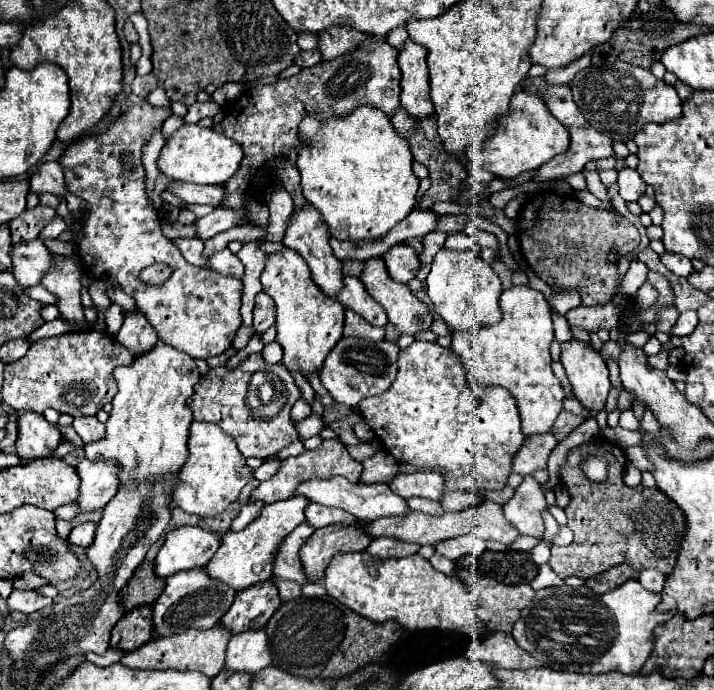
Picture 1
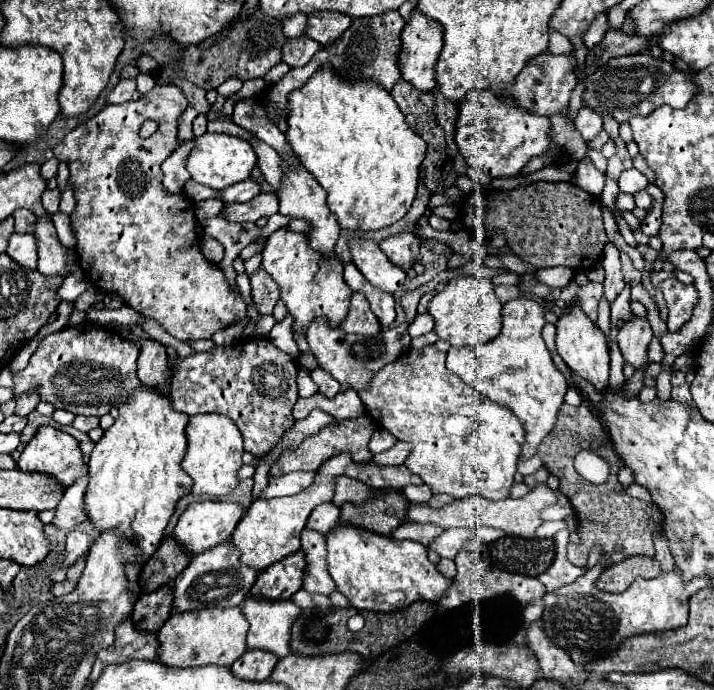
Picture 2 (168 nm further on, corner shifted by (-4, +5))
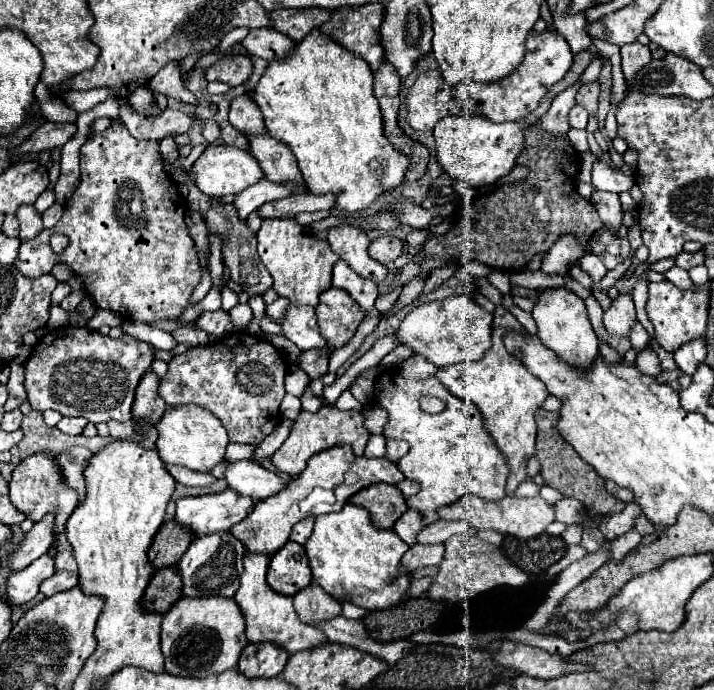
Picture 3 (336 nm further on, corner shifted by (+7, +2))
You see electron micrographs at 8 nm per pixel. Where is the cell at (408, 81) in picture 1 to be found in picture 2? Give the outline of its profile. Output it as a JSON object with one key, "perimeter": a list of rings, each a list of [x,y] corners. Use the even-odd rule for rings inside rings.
{"perimeter":[[[413,11],[411,21],[401,31],[399,69],[401,77],[417,91],[435,89],[435,61],[443,47],[443,29],[433,19]]]}

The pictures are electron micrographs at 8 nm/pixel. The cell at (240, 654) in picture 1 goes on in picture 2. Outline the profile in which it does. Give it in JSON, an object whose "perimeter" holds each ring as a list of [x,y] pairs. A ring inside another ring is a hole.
{"perimeter":[[[247,597],[241,603],[241,611],[249,621],[247,649],[263,649],[279,659],[289,653],[289,629],[301,611],[293,601],[263,601]]]}

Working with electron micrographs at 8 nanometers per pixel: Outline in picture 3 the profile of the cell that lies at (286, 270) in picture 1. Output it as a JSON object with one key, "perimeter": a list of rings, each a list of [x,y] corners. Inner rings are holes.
{"perimeter":[[[266,218],[258,230],[258,254],[274,278],[274,290],[294,306],[316,306],[318,296],[332,284],[332,266],[338,256],[330,250],[328,240],[304,232],[294,218]]]}

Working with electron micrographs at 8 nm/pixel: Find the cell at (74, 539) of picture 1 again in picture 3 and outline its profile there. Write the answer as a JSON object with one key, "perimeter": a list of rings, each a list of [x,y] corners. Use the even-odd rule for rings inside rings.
{"perimeter":[[[48,554],[40,556],[32,566],[24,568],[22,572],[14,572],[6,580],[6,602],[10,606],[22,606],[30,602],[38,594],[38,586],[42,580],[54,574],[54,560]]]}

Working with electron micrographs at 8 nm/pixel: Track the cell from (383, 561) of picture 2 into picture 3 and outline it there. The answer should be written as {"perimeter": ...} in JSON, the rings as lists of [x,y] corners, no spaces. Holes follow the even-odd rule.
{"perimeter":[[[344,504],[340,512],[316,516],[314,532],[304,544],[310,558],[314,582],[328,594],[342,596],[368,610],[386,610],[400,602],[408,590],[410,576],[398,576],[398,566],[408,544],[394,530],[376,528],[370,512],[356,504]]]}

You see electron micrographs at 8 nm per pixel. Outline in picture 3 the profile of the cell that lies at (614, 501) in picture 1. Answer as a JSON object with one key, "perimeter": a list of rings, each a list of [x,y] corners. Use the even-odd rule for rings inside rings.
{"perimeter":[[[542,408],[536,410],[536,426],[538,426],[538,436],[536,436],[536,458],[542,464],[542,478],[546,482],[546,486],[552,486],[556,490],[560,490],[566,498],[576,498],[580,500],[588,510],[594,510],[598,514],[612,514],[612,512],[622,512],[626,502],[614,498],[612,494],[606,492],[604,486],[604,478],[598,476],[598,472],[586,464],[576,450],[560,436],[560,432],[556,430],[556,420],[558,420],[558,412],[546,412]]]}

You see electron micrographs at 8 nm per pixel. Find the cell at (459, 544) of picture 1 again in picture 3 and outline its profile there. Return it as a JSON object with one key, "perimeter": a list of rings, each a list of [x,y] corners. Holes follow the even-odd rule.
{"perimeter":[[[414,544],[404,556],[400,564],[400,574],[412,574],[418,568],[438,566],[444,558],[444,544]]]}

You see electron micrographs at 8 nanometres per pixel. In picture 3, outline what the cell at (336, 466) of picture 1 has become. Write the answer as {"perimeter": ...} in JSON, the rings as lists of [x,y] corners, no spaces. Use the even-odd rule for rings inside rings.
{"perimeter":[[[322,406],[318,412],[300,412],[300,416],[296,418],[286,442],[280,446],[280,450],[276,450],[276,454],[272,456],[272,462],[276,464],[276,468],[280,472],[298,476],[304,468],[306,462],[312,454],[318,454],[326,448],[332,448],[336,444],[350,444],[354,448],[356,456],[364,454],[366,442],[368,442],[370,432],[364,428],[364,416],[360,410],[338,410],[336,406]]]}

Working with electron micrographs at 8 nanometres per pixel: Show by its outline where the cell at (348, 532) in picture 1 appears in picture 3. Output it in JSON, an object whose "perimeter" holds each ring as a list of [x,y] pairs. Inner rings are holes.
{"perimeter":[[[372,484],[352,496],[348,502],[366,508],[378,528],[392,528],[394,522],[408,510],[406,498],[392,484]]]}

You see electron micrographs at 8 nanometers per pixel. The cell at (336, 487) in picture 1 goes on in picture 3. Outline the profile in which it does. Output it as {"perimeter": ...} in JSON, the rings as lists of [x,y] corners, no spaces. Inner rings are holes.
{"perimeter":[[[252,460],[226,462],[224,478],[230,488],[250,496],[252,500],[264,500],[270,494],[278,494],[282,488],[286,488],[286,482],[280,476],[260,468]]]}

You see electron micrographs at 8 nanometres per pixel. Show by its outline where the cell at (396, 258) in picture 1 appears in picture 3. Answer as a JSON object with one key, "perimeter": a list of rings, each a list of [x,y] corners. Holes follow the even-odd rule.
{"perimeter":[[[384,236],[370,244],[368,254],[372,260],[376,260],[380,264],[390,264],[402,254],[402,246],[404,246],[402,240],[398,240],[396,236]]]}

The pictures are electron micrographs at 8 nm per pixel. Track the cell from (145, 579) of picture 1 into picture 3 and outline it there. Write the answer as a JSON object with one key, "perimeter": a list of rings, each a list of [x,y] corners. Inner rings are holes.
{"perimeter":[[[176,520],[164,522],[150,546],[148,560],[154,568],[164,568],[164,566],[176,566],[184,552],[188,550],[192,542],[192,532],[180,526]]]}

